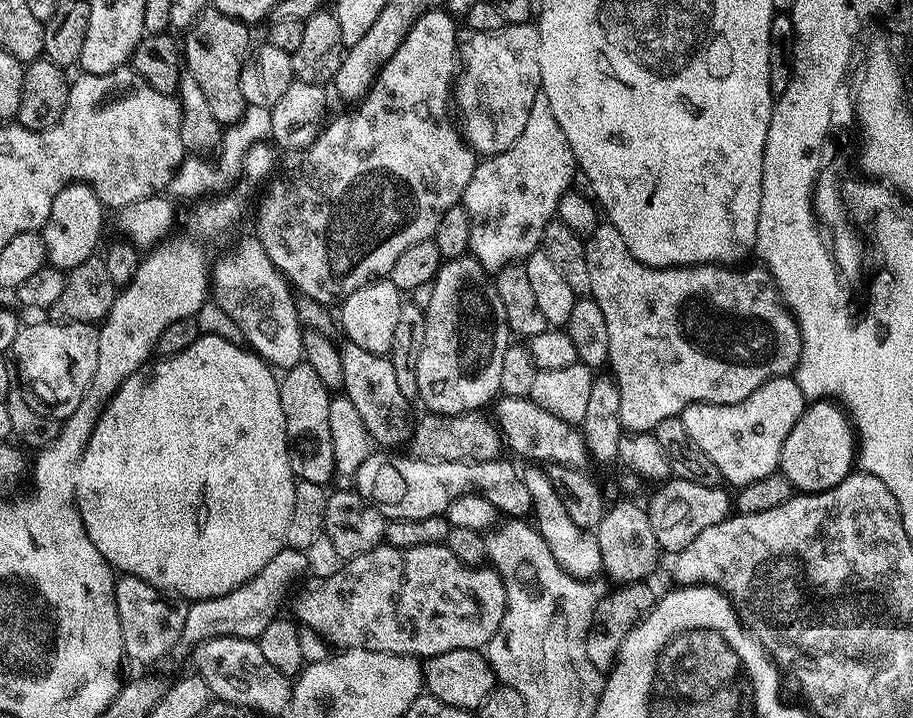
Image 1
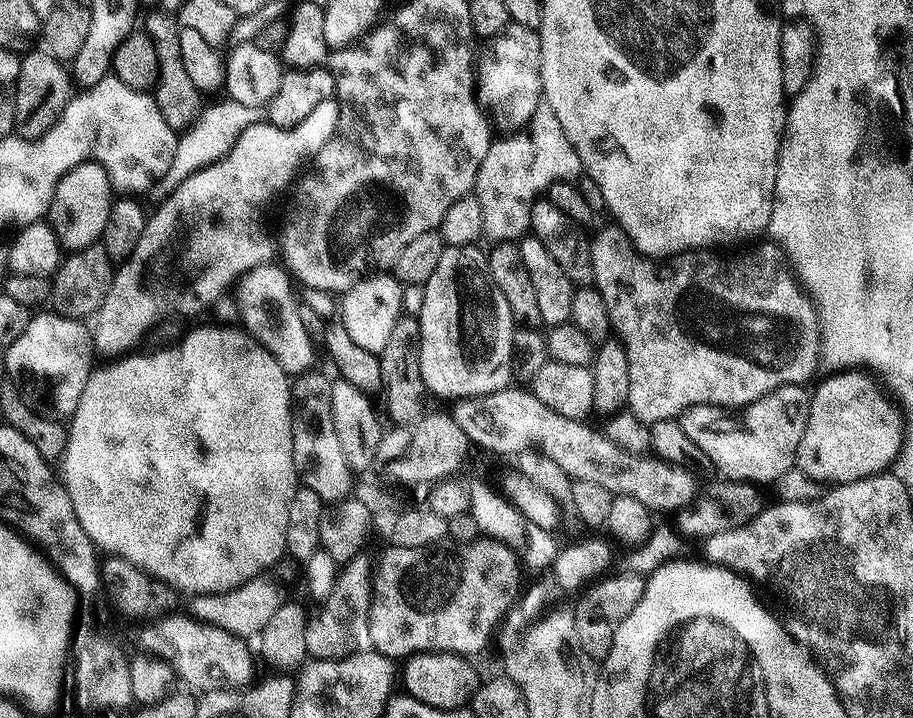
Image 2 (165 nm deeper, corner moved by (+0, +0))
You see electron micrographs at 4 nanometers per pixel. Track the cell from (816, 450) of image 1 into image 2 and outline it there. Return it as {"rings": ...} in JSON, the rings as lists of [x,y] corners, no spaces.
{"rings":[[[840,370],[828,375],[832,376],[811,389],[806,430],[802,430],[802,442],[798,442],[795,467],[802,469],[809,481],[821,480],[824,486],[849,484],[867,476],[877,476],[890,464],[889,393],[875,375],[864,370]]]}

